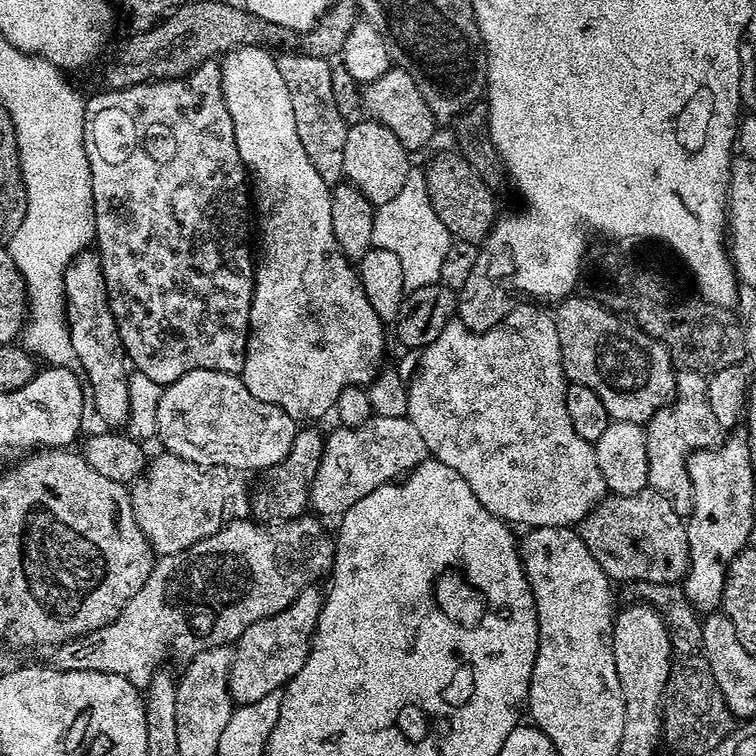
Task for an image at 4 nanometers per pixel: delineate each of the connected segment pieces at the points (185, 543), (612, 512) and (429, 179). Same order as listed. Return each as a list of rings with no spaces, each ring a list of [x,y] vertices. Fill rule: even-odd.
[[[161,451],[147,461],[143,475],[130,488],[134,518],[157,557],[173,556],[214,535],[225,523],[229,469],[205,468]]]
[[[643,488],[633,496],[609,495],[592,509],[585,520],[580,521],[578,531],[590,554],[594,554],[594,562],[602,566],[609,581],[645,580],[651,584],[680,584],[688,573],[688,531],[685,521],[674,510],[674,506],[670,506],[670,502],[666,502],[666,498],[662,498],[662,494],[653,488]]]
[[[440,156],[429,168],[423,169],[424,180],[434,206],[434,214],[442,226],[457,240],[465,240],[479,245],[488,237],[488,231],[498,219],[496,196],[488,189],[488,184],[472,169],[468,160],[460,156]]]

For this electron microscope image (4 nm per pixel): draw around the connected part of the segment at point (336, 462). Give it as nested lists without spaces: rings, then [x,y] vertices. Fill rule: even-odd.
[[[372,414],[368,420],[362,421],[356,427],[336,426],[332,433],[324,436],[322,458],[312,483],[311,507],[317,508],[315,511],[321,517],[343,517],[344,513],[350,510],[350,506],[362,502],[362,498],[366,498],[366,494],[391,485],[397,478],[415,470],[422,461],[429,459],[429,456],[426,442],[422,442],[422,434],[418,434],[418,426],[414,426],[414,422],[407,416],[380,417]]]

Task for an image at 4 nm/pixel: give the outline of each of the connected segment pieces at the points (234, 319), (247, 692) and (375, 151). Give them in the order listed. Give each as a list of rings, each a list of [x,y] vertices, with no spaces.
[[[215,59],[206,60],[187,78],[169,78],[167,80],[155,80],[140,83],[128,88],[118,88],[105,90],[94,97],[91,96],[85,103],[85,121],[87,135],[84,137],[84,146],[88,150],[88,164],[92,168],[92,205],[96,211],[96,235],[94,237],[95,247],[98,249],[100,257],[100,268],[104,272],[104,285],[108,287],[108,302],[112,305],[112,313],[116,319],[116,329],[120,335],[120,341],[124,347],[124,355],[128,357],[131,367],[137,373],[150,382],[167,386],[174,383],[182,374],[190,370],[218,370],[219,372],[235,372],[237,374],[244,371],[244,355],[248,349],[248,319],[250,318],[250,306],[252,305],[252,282],[254,279],[254,244],[248,241],[248,235],[254,232],[254,208],[250,203],[250,177],[245,169],[242,158],[238,154],[238,142],[234,138],[234,122],[230,118],[230,110],[226,110],[226,98],[222,90],[222,69]]]
[[[316,586],[307,588],[302,594],[298,594],[298,598],[286,610],[282,610],[270,618],[262,618],[262,622],[254,622],[254,626],[250,626],[250,630],[246,630],[236,639],[232,669],[228,679],[228,692],[237,705],[258,702],[266,694],[280,692],[296,677],[298,670],[302,670],[302,666],[306,666],[306,658],[312,649],[312,635],[316,633],[316,623],[320,617],[321,607],[321,589]]]
[[[365,118],[349,127],[346,150],[342,150],[344,180],[362,194],[366,194],[372,205],[379,206],[390,202],[390,198],[394,198],[394,194],[402,190],[402,182],[406,182],[410,171],[408,160],[410,156],[405,152],[402,142],[398,142],[392,131],[377,120]]]

